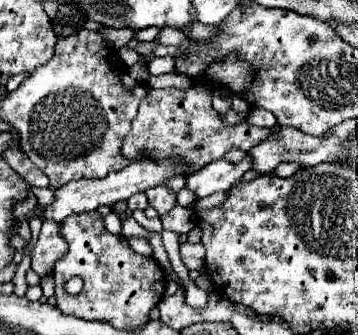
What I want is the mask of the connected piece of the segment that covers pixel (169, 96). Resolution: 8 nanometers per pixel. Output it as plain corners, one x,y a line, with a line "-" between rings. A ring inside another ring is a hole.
192,85
186,91
180,89
150,89
140,103
138,115
132,121
132,129
122,143
122,153
134,159
138,151
148,151
154,159
176,159
176,163
190,163
192,173
200,171
208,163
222,159
228,149
250,151
272,135
272,129
254,127
250,123
224,125
212,107
212,89
206,85

